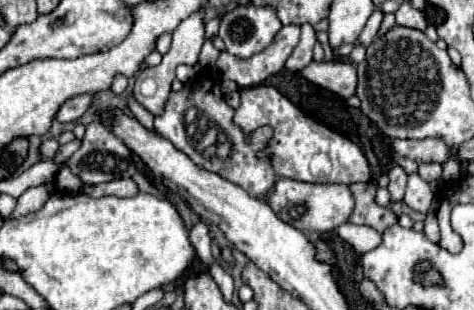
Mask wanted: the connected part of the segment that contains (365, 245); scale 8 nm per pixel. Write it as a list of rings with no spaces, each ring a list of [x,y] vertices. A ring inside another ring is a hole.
[[[344,223],[342,227],[336,229],[336,233],[344,241],[348,241],[360,255],[376,249],[382,243],[382,235],[378,231],[374,231],[372,227],[362,227],[354,223]]]

